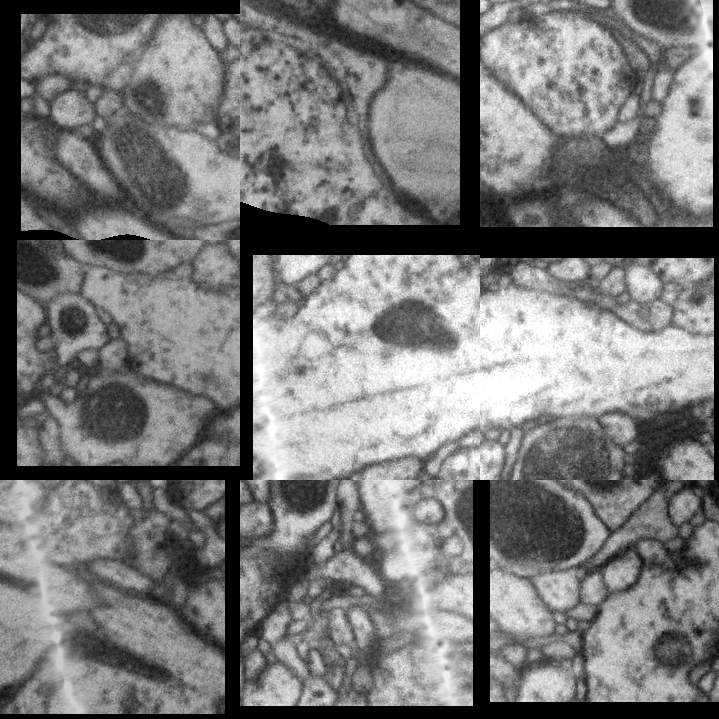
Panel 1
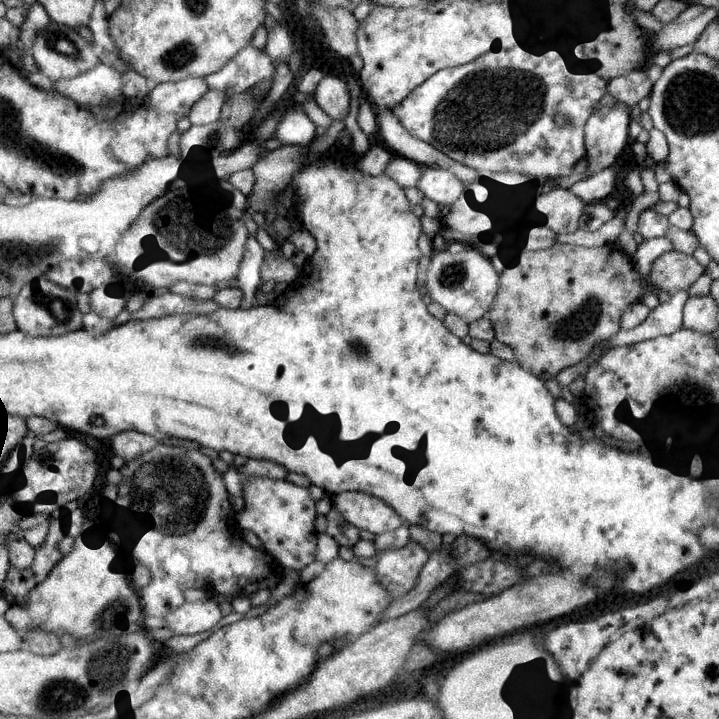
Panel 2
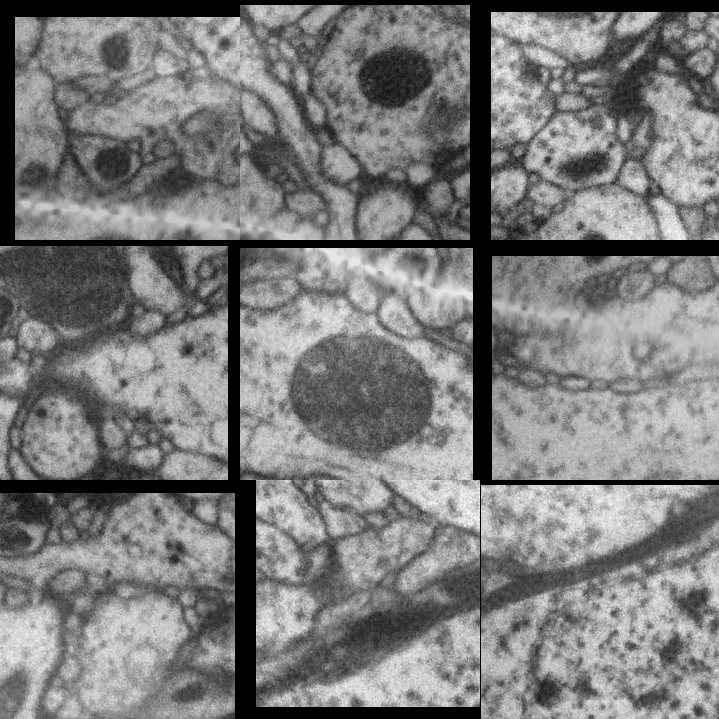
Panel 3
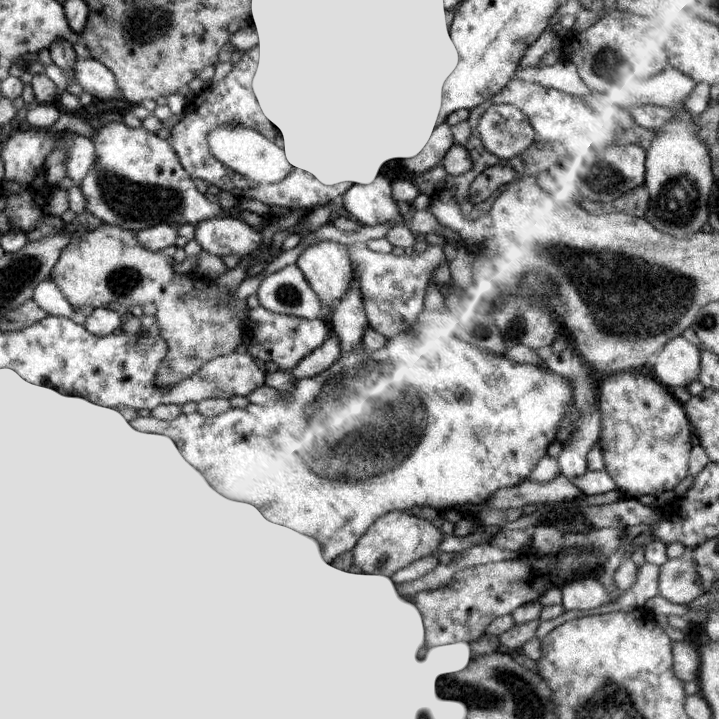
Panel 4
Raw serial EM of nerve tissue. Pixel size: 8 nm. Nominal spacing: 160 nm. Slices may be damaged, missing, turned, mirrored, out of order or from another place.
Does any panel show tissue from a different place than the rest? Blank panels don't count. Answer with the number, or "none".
none

